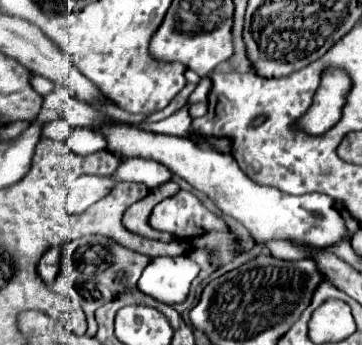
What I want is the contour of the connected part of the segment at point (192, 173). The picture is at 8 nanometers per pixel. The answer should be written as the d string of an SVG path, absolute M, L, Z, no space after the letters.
M102 123L96 131L106 139L110 153L120 153L122 157L142 157L158 161L166 165L174 175L186 179L194 189L208 195L224 215L240 221L250 231L256 245L266 245L268 241L284 239L284 241L300 241L312 247L328 247L340 241L346 233L344 221L334 209L332 197L322 193L306 193L294 197L282 193L276 187L260 185L238 167L232 155L200 149L186 137L152 133L126 123Z

